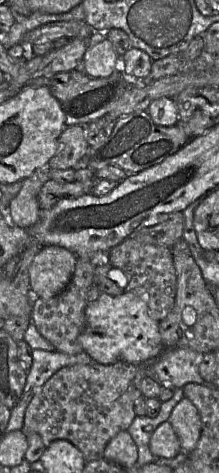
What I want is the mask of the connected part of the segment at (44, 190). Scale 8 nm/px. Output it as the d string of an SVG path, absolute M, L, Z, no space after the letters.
M95 177L85 182L61 183L49 178L39 191L39 206L41 210L46 210L62 199L75 199L90 194L98 180Z

